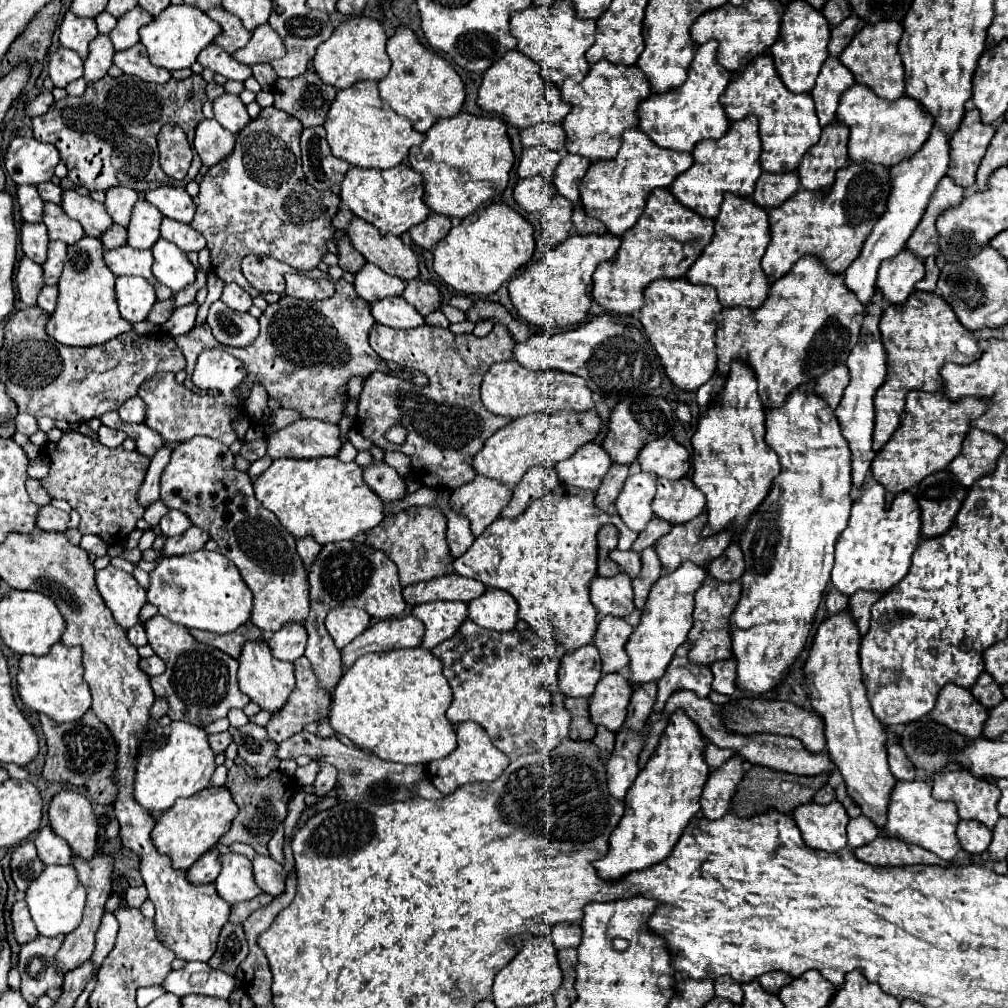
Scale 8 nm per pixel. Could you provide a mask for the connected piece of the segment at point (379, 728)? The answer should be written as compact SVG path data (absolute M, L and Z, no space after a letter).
M423 647L363 655L343 673L333 691L329 725L383 761L413 765L443 759L455 751L457 739L455 727L445 717L451 687L441 669L439 659Z

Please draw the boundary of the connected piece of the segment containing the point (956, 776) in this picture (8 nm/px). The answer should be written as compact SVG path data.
M951 769L951 771L945 771L941 775L935 775L933 795L939 801L951 801L951 803L955 803L957 813L959 813L961 819L975 819L975 821L983 823L989 829L993 829L993 825L1001 817L999 811L997 811L999 789L995 787L995 779L977 779L969 771Z

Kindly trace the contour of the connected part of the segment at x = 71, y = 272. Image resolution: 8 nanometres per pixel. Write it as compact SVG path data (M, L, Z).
M83 237L81 241L73 243L67 247L67 261L63 265L63 273L59 277L59 297L57 297L57 307L49 317L47 323L47 335L51 335L57 343L61 345L71 345L71 347L93 347L93 345L103 345L111 341L113 337L133 331L133 325L127 323L121 315L119 309L115 307L115 275L107 269L103 263L103 245L95 237Z

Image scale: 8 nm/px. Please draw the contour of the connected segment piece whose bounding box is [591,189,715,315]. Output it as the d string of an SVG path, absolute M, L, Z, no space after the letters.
M669 189L653 191L647 199L647 207L637 223L621 237L617 255L601 263L593 273L593 299L607 311L617 315L633 315L645 305L643 291L655 279L681 279L695 259L703 253L703 247L713 237L713 219L703 219L695 211L683 207Z

